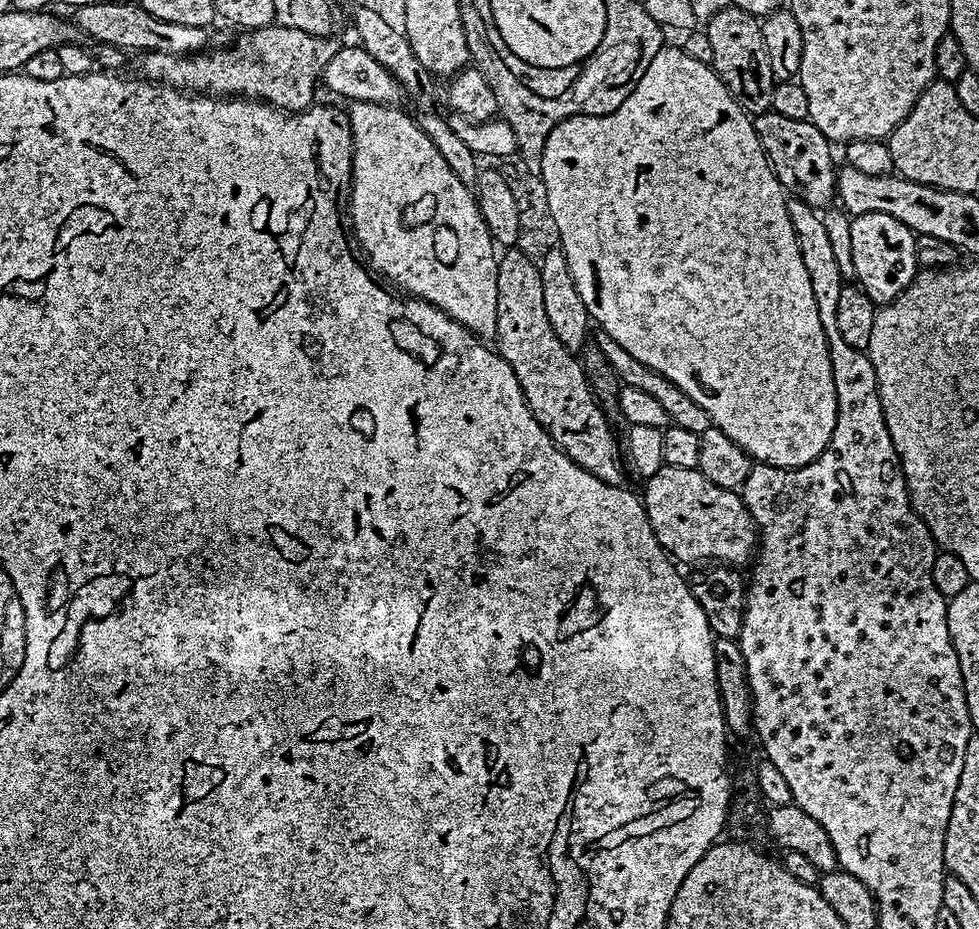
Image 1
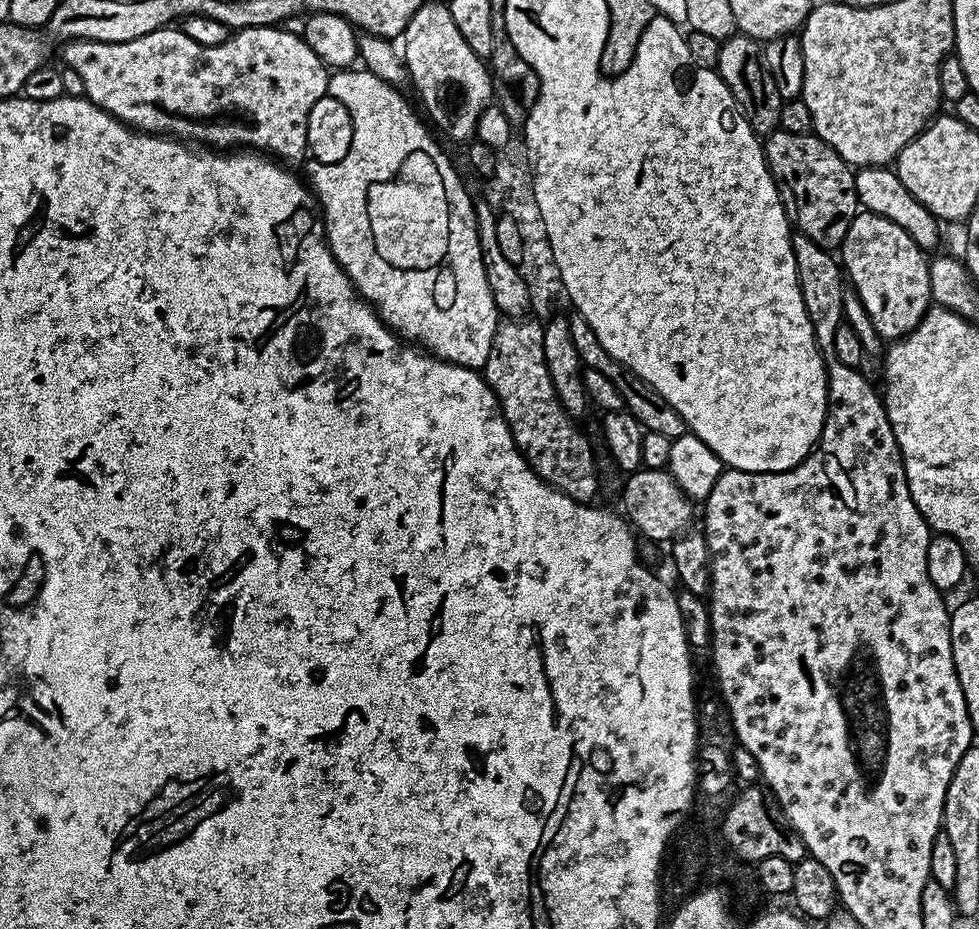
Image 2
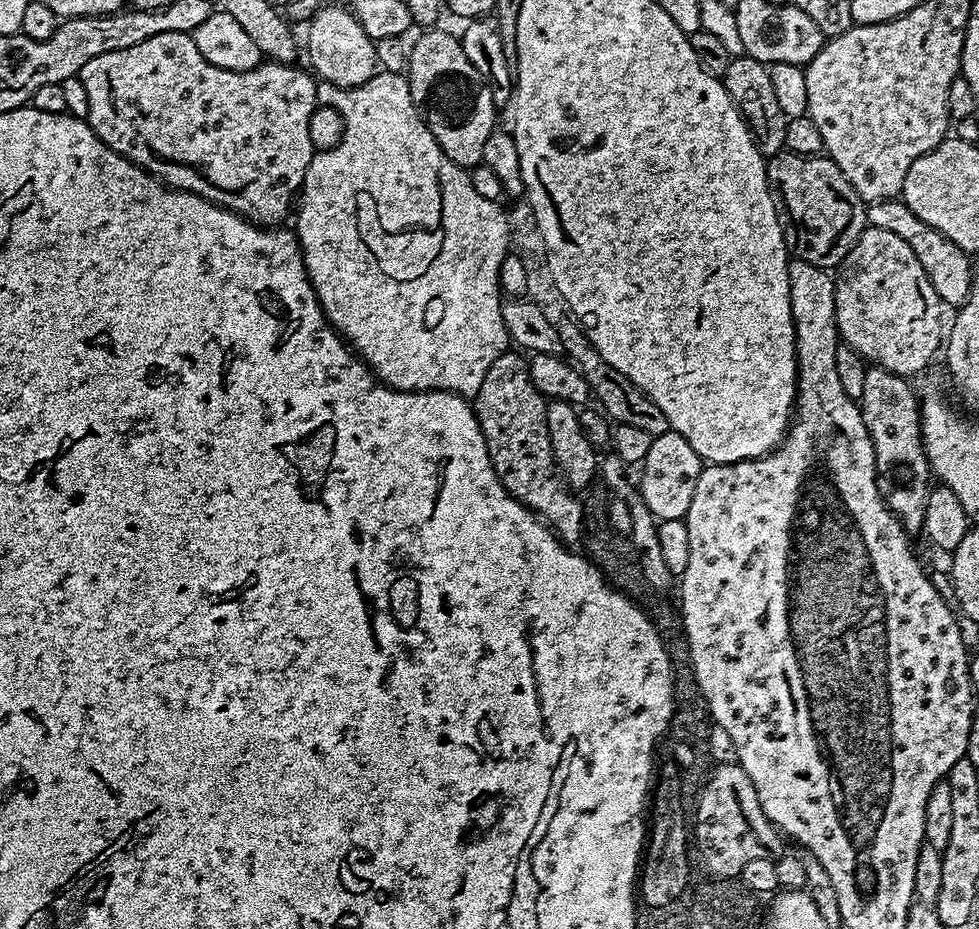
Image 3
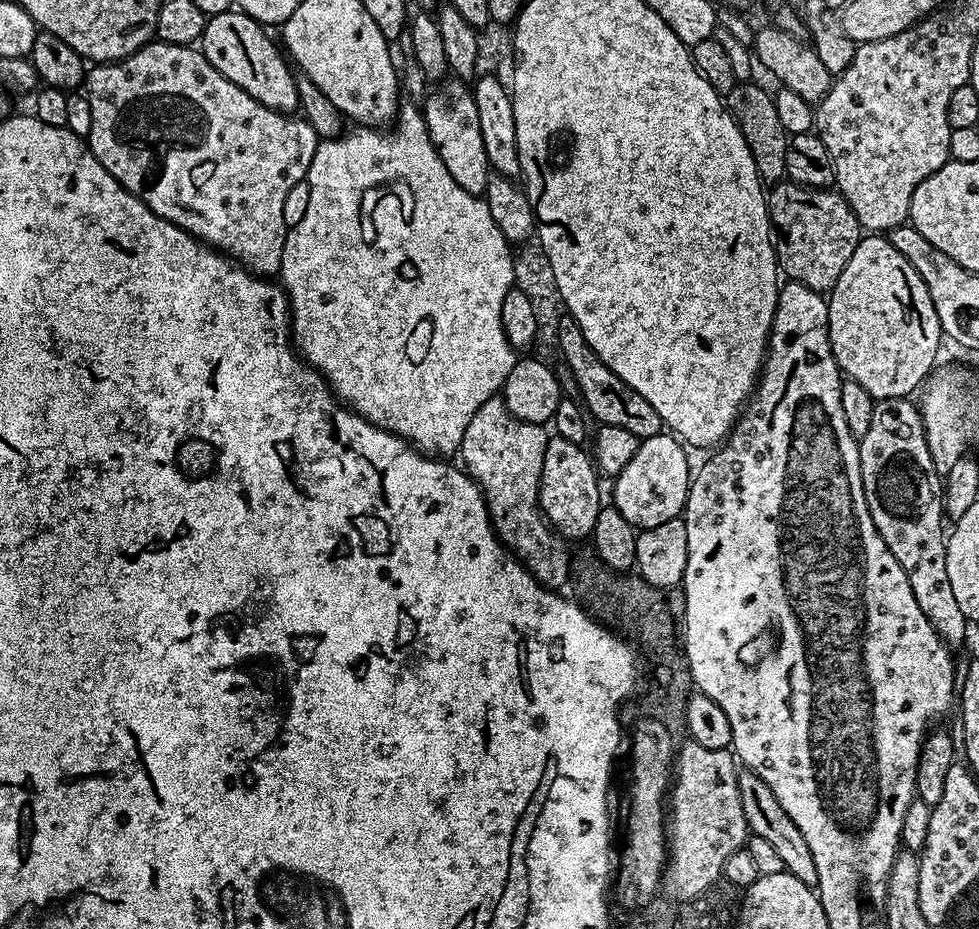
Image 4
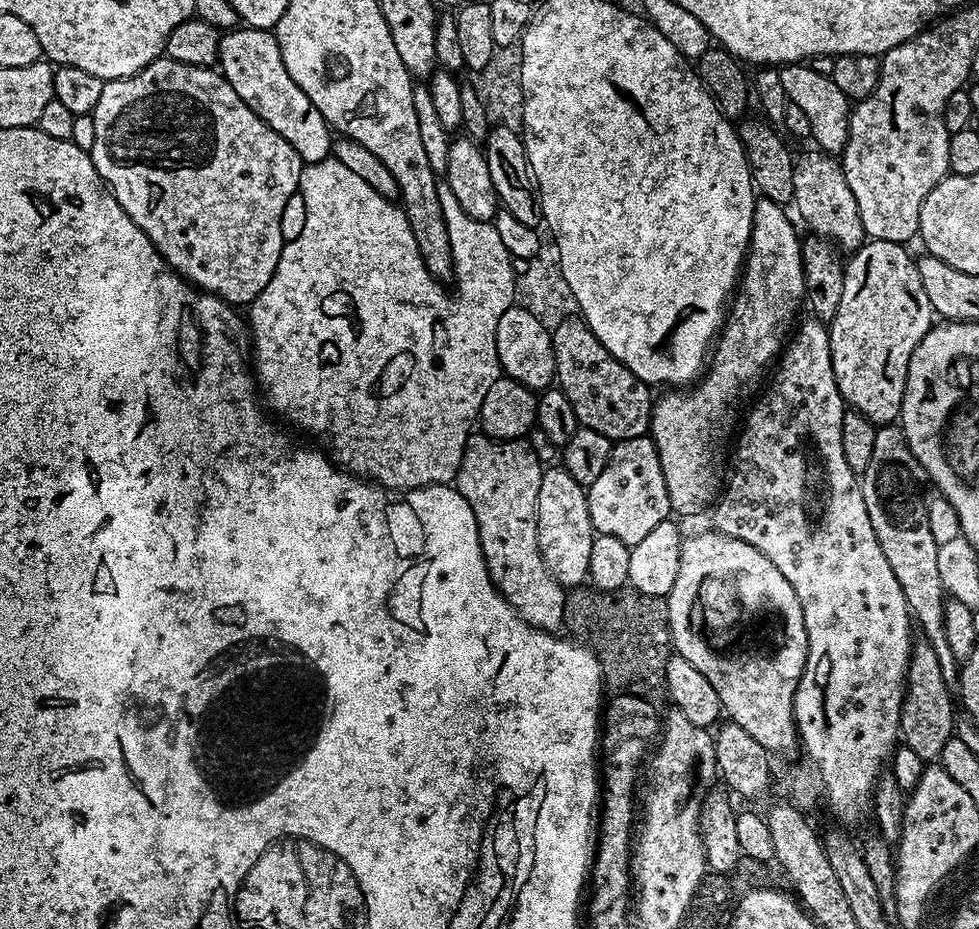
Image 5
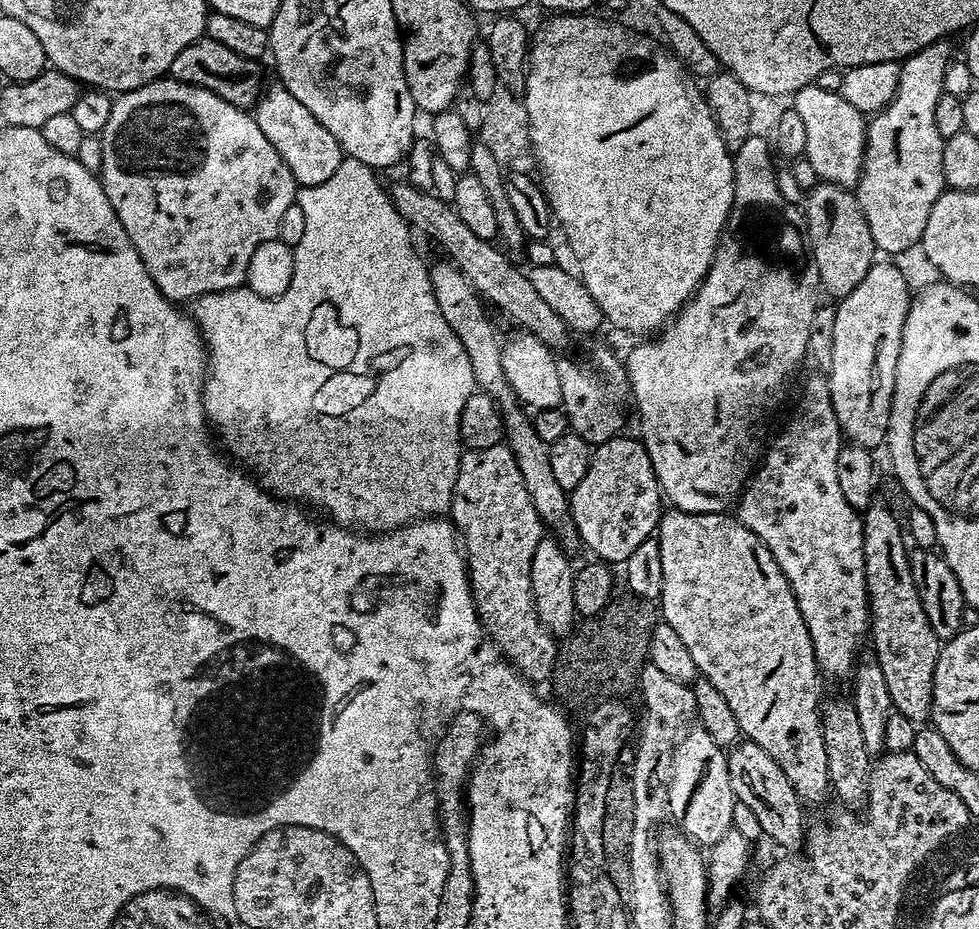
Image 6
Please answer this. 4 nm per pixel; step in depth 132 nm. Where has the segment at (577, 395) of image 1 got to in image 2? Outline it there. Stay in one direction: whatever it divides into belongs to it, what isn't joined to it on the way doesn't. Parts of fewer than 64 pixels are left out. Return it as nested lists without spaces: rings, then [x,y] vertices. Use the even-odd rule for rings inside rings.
[[[508,318],[497,323],[496,333],[490,342],[490,354],[482,369],[484,381],[494,390],[500,403],[502,414],[512,431],[514,442],[543,480],[564,492],[570,498],[585,502],[595,501],[600,492],[600,483],[596,473],[596,453],[594,444],[580,433],[575,419],[568,415],[564,404],[554,390],[554,382],[550,382],[550,370],[546,370],[546,354],[542,350],[544,324],[536,318]]]

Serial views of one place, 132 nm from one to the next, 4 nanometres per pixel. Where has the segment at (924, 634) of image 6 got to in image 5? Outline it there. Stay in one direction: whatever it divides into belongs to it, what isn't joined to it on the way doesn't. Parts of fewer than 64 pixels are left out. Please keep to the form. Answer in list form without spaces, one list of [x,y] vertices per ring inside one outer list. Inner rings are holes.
[[[920,638],[913,643],[912,653],[908,656],[908,675],[904,685],[904,700],[900,703],[900,735],[899,739],[902,741],[903,747],[914,750],[914,754],[918,754],[918,758],[922,758],[925,762],[939,761],[942,754],[942,746],[946,746],[946,742],[954,735],[954,711],[952,712],[952,700],[954,704],[954,696],[950,693],[950,686],[946,682],[946,678],[942,678],[942,666],[938,666],[938,654],[934,654],[934,646],[930,646],[927,640]]]

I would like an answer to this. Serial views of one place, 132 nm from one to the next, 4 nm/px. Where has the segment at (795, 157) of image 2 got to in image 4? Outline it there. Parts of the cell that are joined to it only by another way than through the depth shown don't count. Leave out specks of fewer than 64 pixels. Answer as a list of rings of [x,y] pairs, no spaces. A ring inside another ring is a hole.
[[[777,182],[766,196],[768,219],[772,222],[776,262],[788,280],[797,280],[821,294],[831,293],[838,274],[846,270],[850,254],[862,239],[862,229],[854,210],[831,187],[814,188],[806,184]]]

